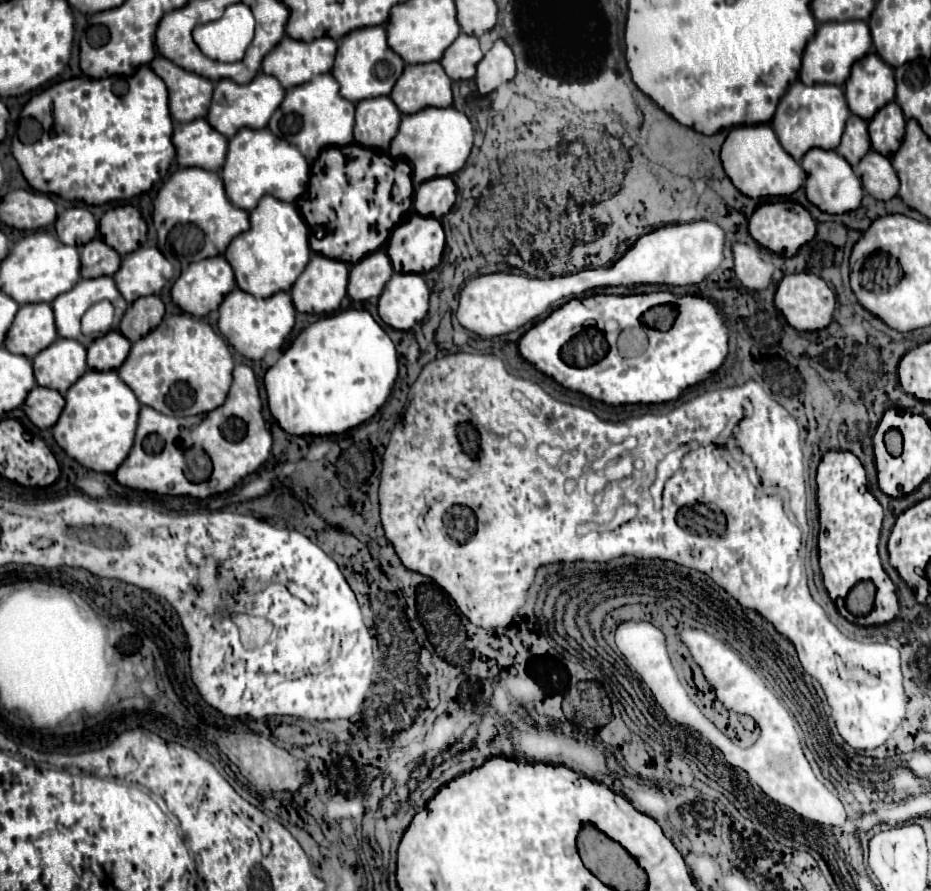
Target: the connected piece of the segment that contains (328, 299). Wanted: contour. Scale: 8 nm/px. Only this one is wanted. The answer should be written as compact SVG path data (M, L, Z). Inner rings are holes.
M313 253L309 265L291 289L295 309L313 315L335 311L347 295L347 275L349 265L345 261Z

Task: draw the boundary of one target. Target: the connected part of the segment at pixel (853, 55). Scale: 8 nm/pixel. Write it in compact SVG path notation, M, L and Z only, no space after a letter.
M843 21L843 23L821 23L813 41L805 47L803 53L803 67L801 67L801 81L805 85L813 83L831 83L843 85L851 73L855 61L865 57L871 49L871 33L865 21Z

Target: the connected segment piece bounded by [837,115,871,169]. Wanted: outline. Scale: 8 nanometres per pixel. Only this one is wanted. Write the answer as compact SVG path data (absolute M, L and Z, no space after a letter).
M851 115L845 127L845 133L843 133L843 141L837 147L837 153L841 153L841 157L845 157L849 165L853 165L855 169L861 157L865 157L869 149L871 149L871 143L867 135L867 123L861 121L861 117Z

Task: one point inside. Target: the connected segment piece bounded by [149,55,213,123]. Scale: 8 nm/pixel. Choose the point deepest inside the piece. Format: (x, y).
(189, 96)

